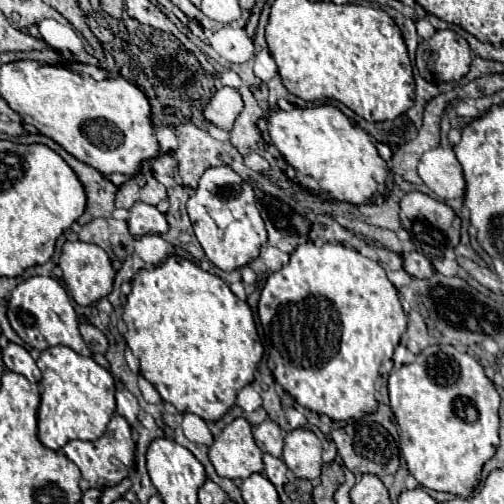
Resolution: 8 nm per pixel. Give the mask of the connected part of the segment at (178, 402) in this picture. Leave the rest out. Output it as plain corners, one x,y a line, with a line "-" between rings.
173,255
153,269
141,269
133,277
133,287
121,317
127,325
125,341
141,361
141,375
157,389
161,399
175,405
177,411
195,413
207,423
219,421
235,405
239,389
253,383
253,373
263,357
253,313
245,301
231,293
223,279
201,271
195,263

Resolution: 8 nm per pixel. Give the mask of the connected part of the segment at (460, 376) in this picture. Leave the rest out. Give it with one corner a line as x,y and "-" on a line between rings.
431,345
417,359
389,375
391,411
401,429
401,453
409,473
427,489
469,497
481,479
483,465
495,455
499,445
499,393
487,379
475,357
451,345

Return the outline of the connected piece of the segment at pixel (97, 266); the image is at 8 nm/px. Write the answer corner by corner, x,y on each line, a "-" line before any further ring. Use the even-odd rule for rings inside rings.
67,241
59,257
59,267
63,271
63,283
77,305
93,305
95,301
107,297
113,291
115,271
111,267
111,259
97,245
89,245
83,241

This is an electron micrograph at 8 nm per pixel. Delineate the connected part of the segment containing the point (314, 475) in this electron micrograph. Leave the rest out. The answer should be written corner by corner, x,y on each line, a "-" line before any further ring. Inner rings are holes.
295,429
285,435
283,461
301,479
319,479
321,475
321,441
309,429

